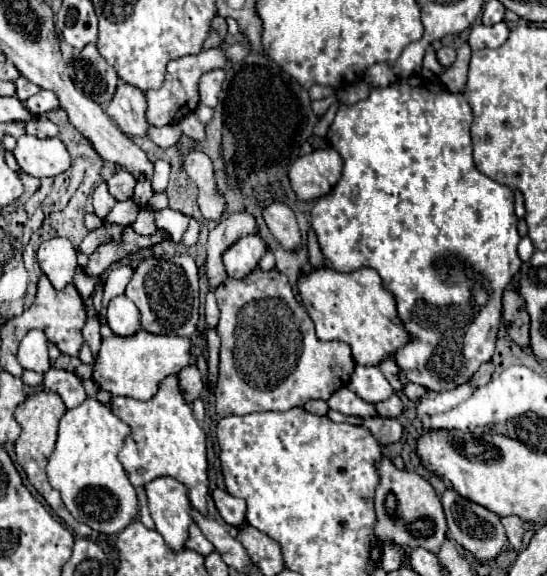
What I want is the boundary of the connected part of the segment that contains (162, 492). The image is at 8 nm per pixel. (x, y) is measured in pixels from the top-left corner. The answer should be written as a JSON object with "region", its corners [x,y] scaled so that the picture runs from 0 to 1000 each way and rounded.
{"region":[[[291,828],[269,839],[265,849],[283,918],[298,929],[309,953],[335,957],[346,932],[346,911],[353,908],[353,880],[338,842],[316,828]]]}

